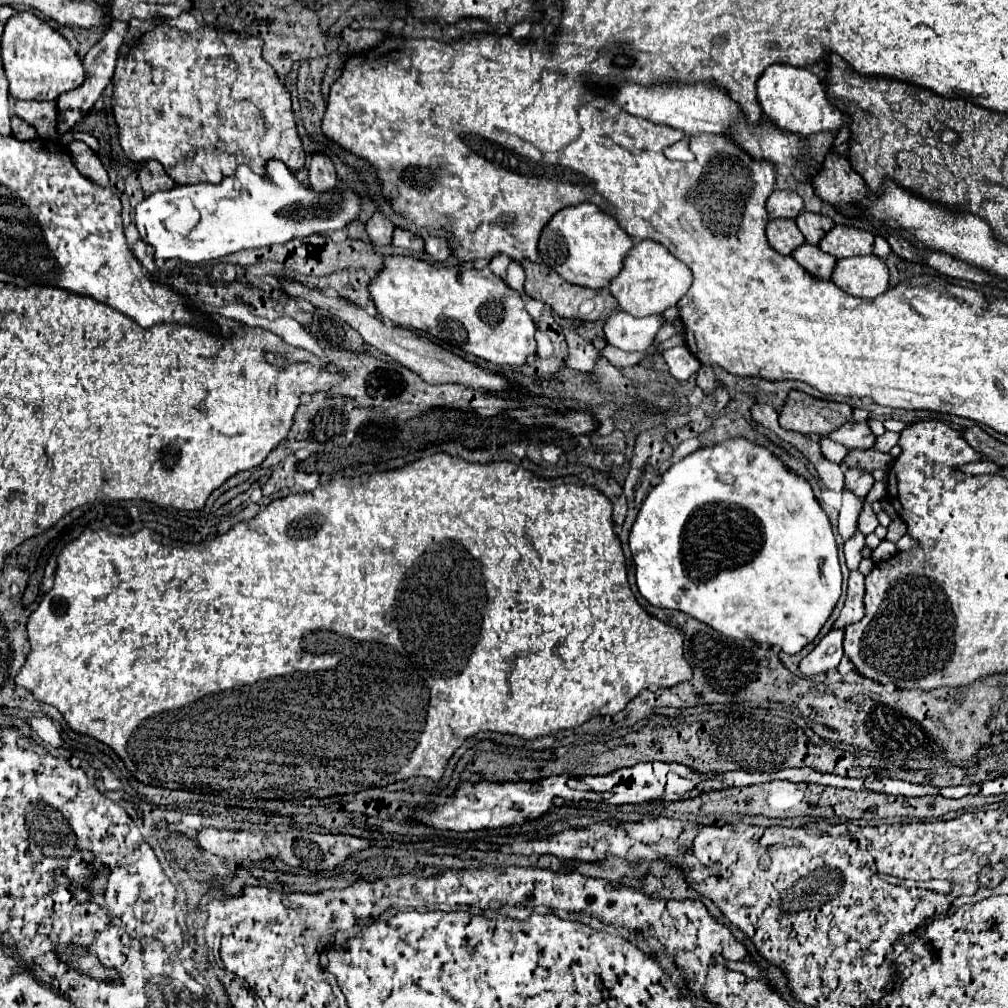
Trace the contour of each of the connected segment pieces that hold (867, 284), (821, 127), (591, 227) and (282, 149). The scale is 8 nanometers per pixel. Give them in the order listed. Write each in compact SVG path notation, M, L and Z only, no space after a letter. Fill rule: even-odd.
M877 256L839 260L831 280L851 296L877 298L889 288L889 270Z
M771 64L757 80L757 98L765 116L783 132L795 132L801 138L819 132L837 132L843 124L843 112L829 100L819 76L805 68L787 64Z
M587 202L557 212L543 228L539 238L539 254L543 262L561 274L567 282L591 290L609 288L611 280L621 272L623 260L631 246L633 240L627 236L627 232L623 232L623 228L619 228L611 216Z
M159 24L155 30L147 32L141 38L141 42L135 48L129 50L127 60L123 60L123 58L117 60L117 68L115 68L115 76L113 76L113 112L115 112L117 130L119 130L119 142L121 142L121 148L125 150L125 156L135 160L135 162L147 162L147 160L161 162L165 172L177 184L185 184L185 182L221 182L223 178L235 174L239 164L247 164L253 172L263 176L265 174L265 164L269 160L281 160L283 164L287 164L287 168L293 174L303 170L305 168L305 150L301 146L301 138L297 134L297 124L293 120L291 96L289 96L287 88L279 82L275 70L263 60L261 48L263 48L263 40L259 40L259 38L251 38L251 36L241 38L235 32L215 30L211 26L199 28L195 32L181 32L181 30L177 32L177 28L171 28L167 24Z

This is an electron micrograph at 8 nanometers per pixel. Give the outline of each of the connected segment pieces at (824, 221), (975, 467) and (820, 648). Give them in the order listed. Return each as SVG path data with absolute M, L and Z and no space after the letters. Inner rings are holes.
M801 212L797 216L797 226L803 232L805 240L813 246L817 246L821 242L821 238L835 226L831 218L821 216L821 214L813 214L813 212Z
M981 460L978 462L972 462L959 467L959 470L974 476L983 474L994 474L997 473L1000 467L998 467L994 462L989 460Z
M831 630L813 652L809 652L801 664L799 670L803 676L817 676L827 674L829 670L835 670L843 658L843 630Z

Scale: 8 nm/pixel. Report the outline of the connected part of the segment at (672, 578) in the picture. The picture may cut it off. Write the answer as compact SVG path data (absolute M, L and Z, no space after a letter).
M733 438L727 442L721 442L711 448L699 448L685 456L683 460L669 466L669 470L663 474L661 484L657 484L649 496L645 498L637 520L631 528L629 546L633 560L637 564L637 588L641 596L655 608L665 610L679 610L713 630L717 630L723 636L729 638L743 638L743 640L755 640L757 644L769 644L779 646L785 654L797 654L807 644L815 640L827 618L831 616L839 596L841 596L841 568L837 558L837 542L831 528L831 522L827 514L821 510L819 502L813 496L813 490L809 482L803 476L797 476L787 470L787 466L769 450L763 446L757 446L745 438Z

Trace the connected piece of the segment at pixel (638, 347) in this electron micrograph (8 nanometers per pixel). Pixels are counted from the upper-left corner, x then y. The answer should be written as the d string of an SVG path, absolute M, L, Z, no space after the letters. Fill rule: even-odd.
M615 312L607 318L603 330L611 346L617 346L627 352L645 352L653 344L661 324L663 316L635 318L627 316L627 312Z

